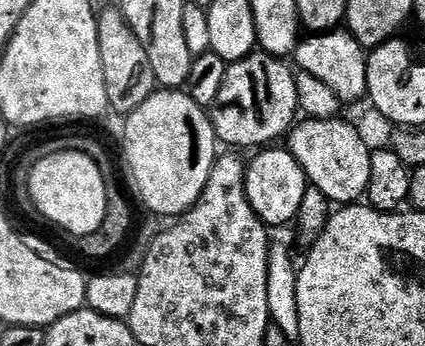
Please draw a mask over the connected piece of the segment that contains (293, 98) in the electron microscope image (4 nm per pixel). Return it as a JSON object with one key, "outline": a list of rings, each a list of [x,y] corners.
{"outline":[[[255,52],[252,53],[250,58],[244,58],[241,62],[232,62],[226,67],[227,69],[227,79],[223,82],[223,91],[220,89],[217,94],[217,102],[223,105],[216,114],[213,114],[213,121],[215,124],[215,129],[217,131],[218,137],[222,139],[224,143],[227,142],[231,146],[255,146],[254,148],[267,148],[272,144],[278,143],[275,142],[278,138],[286,139],[290,135],[293,127],[296,125],[297,117],[300,113],[299,104],[298,104],[298,92],[296,90],[297,78],[294,78],[291,75],[291,70],[287,66],[282,66],[280,59],[278,57],[272,56],[266,52]]]}

